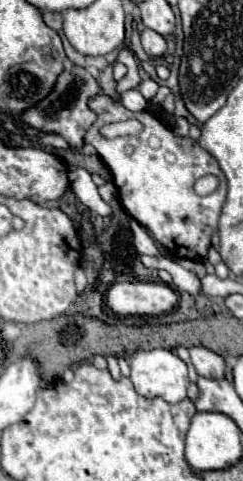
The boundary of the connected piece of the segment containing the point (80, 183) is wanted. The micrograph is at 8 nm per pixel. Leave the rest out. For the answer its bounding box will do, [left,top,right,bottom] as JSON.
[68,167,112,217]

